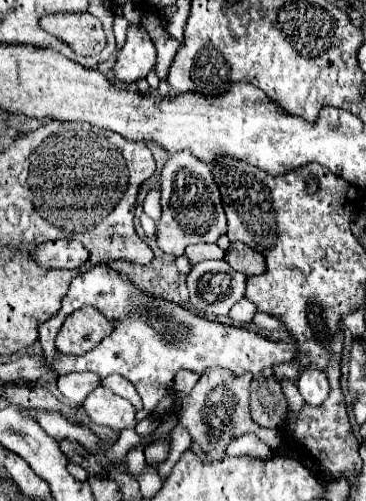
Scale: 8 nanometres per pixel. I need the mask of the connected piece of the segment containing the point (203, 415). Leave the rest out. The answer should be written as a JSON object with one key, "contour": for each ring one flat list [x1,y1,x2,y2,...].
{"contour":[[208,369,206,373,202,373,200,381,194,385,192,393,182,399,182,417,180,423,190,431,192,439,202,447,204,453,208,453,208,457,218,457,222,459,222,449,226,449,226,445,238,437,244,435,248,431,254,431,262,437,262,441,266,441,272,449,276,449,280,445,280,433,274,429,262,429,258,427,252,417,250,417,250,381,252,375,244,373,244,375,232,375,228,369]]}

